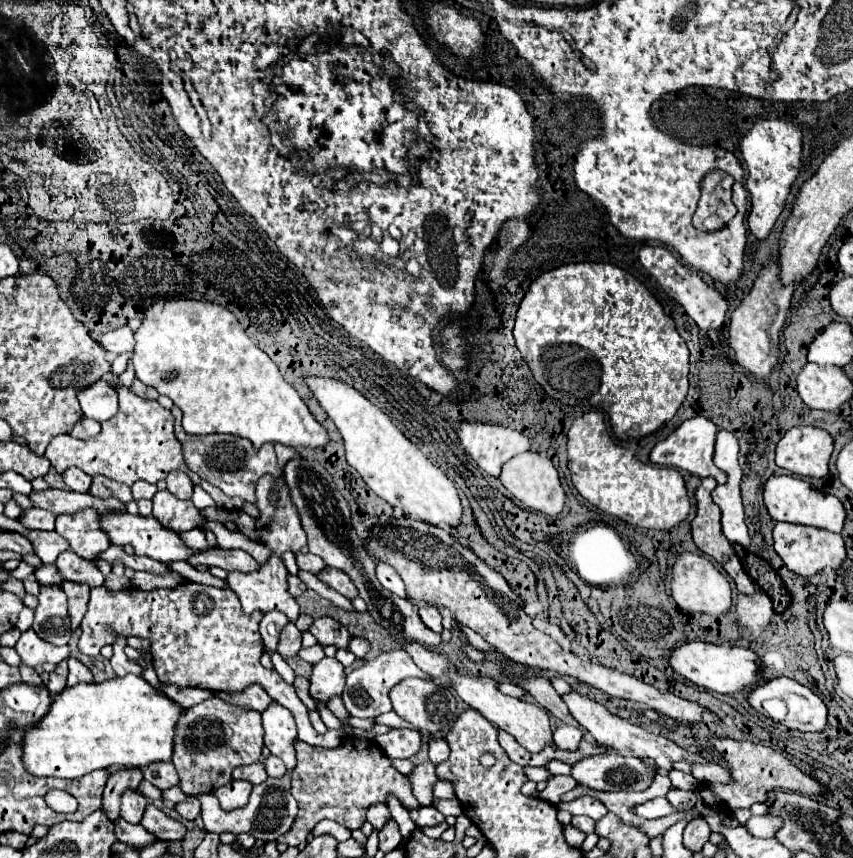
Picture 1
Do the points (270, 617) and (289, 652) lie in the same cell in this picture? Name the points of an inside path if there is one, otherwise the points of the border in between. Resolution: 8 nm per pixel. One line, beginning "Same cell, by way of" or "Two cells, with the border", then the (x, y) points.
Two cells, with the border (277, 653), (277, 648), (279, 645), (282, 629), (289, 622)

